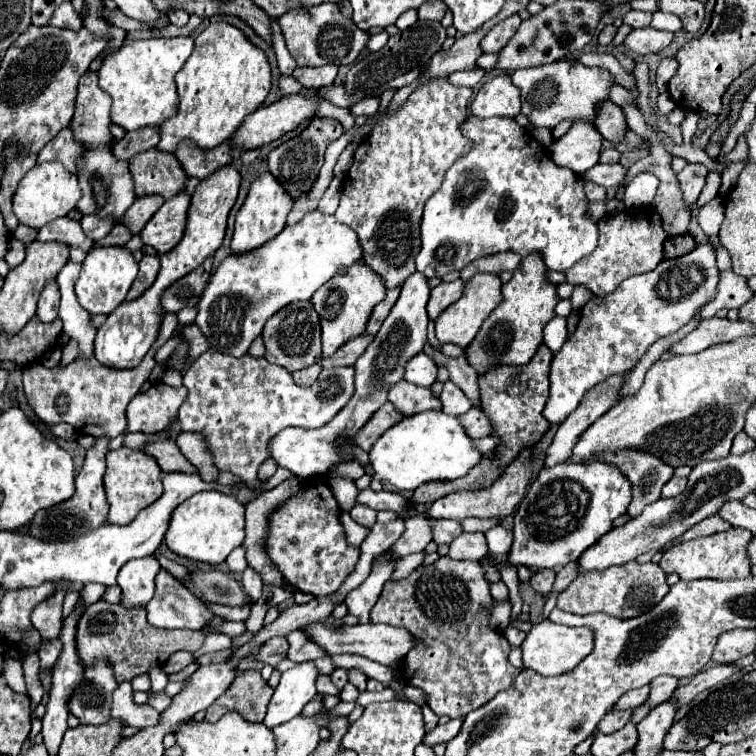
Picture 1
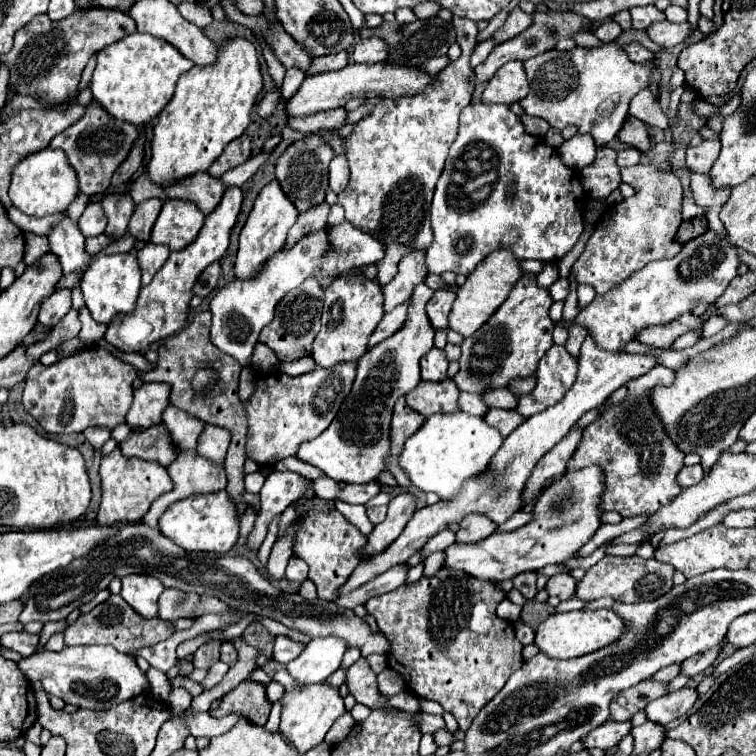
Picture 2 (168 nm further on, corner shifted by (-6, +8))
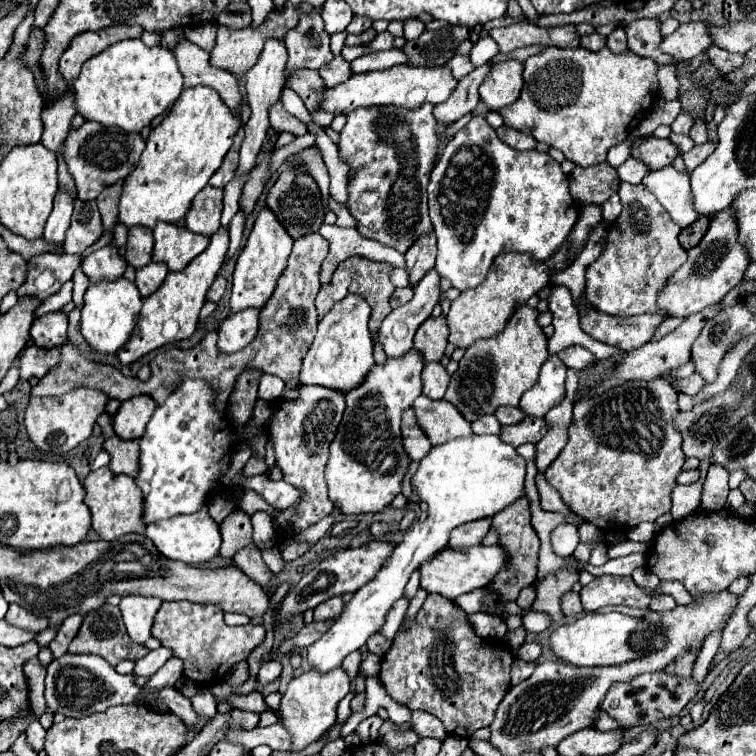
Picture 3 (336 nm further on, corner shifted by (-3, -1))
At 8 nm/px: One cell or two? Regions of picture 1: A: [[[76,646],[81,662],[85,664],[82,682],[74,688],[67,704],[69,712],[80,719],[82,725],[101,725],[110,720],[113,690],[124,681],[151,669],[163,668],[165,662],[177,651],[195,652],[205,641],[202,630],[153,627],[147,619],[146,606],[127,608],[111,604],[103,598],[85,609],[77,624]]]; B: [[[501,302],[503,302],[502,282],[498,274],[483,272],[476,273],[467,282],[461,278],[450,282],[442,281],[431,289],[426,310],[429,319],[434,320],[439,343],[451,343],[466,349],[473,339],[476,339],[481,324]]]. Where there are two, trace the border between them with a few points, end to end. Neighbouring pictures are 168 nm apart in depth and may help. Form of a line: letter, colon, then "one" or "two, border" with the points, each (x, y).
A: two, border (85, 665), (91, 664), (98, 659), (105, 659), (112, 668), (113, 676), (118, 683)
B: two, border (466, 282), (460, 296), (433, 319)

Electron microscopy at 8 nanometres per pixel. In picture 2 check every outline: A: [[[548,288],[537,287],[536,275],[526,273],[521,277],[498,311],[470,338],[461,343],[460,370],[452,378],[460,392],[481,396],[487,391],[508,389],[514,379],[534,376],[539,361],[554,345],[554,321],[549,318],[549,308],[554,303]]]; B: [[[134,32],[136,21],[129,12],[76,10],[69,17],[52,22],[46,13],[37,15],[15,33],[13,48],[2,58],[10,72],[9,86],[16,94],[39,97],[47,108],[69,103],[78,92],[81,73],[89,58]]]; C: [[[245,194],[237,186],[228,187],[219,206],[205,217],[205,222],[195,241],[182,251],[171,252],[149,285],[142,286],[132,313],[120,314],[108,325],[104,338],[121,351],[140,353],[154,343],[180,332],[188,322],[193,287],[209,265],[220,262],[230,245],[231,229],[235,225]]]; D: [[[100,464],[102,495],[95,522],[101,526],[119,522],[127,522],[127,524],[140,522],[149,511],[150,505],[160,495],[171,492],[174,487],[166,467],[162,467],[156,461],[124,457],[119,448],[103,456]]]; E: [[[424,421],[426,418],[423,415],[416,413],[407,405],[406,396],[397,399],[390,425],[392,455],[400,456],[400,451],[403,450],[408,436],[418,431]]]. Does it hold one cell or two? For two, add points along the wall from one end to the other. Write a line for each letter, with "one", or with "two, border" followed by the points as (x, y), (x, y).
A: one
B: one
C: one
D: one
E: one

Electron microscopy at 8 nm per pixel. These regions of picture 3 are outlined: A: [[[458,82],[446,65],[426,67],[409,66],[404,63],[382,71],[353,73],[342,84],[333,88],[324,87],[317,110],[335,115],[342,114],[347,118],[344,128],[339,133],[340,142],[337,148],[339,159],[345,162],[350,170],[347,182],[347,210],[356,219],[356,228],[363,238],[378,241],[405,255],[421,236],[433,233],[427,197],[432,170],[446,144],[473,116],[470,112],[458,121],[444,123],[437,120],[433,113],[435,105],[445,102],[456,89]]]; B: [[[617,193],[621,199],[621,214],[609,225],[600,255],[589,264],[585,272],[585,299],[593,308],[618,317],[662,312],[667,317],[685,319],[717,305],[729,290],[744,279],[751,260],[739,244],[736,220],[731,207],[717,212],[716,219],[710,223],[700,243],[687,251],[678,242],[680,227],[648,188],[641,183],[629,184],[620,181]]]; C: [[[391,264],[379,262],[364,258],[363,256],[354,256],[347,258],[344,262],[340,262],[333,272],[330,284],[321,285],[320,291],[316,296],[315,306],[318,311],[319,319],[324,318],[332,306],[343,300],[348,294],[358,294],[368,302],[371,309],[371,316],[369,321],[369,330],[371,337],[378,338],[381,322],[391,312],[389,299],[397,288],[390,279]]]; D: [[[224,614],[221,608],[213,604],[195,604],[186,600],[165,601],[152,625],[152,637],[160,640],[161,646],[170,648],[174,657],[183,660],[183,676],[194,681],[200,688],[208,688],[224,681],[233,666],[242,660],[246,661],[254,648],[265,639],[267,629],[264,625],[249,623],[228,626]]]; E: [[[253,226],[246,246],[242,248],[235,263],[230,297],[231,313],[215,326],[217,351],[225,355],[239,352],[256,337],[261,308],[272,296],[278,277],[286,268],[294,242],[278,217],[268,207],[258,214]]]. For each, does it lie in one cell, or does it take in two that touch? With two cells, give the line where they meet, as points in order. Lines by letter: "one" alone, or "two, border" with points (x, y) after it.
A: two, border (435, 104), (422, 103), (413, 109), (391, 105), (360, 106), (344, 114)
B: two, border (687, 251), (685, 260), (667, 278), (656, 295), (656, 305), (662, 311)
C: one
D: one
E: two, border (260, 309), (251, 306), (231, 313)

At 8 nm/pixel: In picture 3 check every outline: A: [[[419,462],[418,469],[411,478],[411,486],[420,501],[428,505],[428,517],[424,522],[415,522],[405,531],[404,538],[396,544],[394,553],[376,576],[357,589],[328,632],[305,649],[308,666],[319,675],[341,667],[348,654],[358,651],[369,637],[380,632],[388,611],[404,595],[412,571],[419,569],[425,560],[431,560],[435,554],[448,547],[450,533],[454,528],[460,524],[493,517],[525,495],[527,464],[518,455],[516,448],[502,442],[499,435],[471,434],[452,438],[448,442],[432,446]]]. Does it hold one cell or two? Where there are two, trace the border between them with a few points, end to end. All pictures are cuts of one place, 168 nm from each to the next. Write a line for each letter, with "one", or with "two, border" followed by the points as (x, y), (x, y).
A: one

